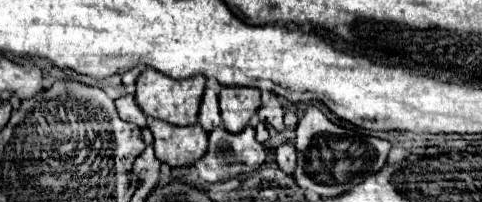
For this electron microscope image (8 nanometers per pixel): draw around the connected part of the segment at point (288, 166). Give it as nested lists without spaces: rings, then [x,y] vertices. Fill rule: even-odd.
[[[282,143],[278,149],[276,149],[276,163],[280,165],[280,169],[288,175],[294,173],[294,145],[292,143]]]

